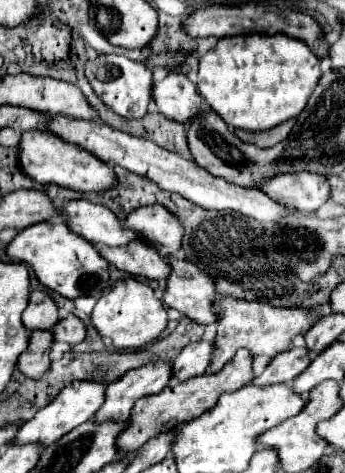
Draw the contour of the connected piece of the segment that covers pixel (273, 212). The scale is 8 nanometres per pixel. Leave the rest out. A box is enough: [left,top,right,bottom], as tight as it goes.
[49,113,293,221]

